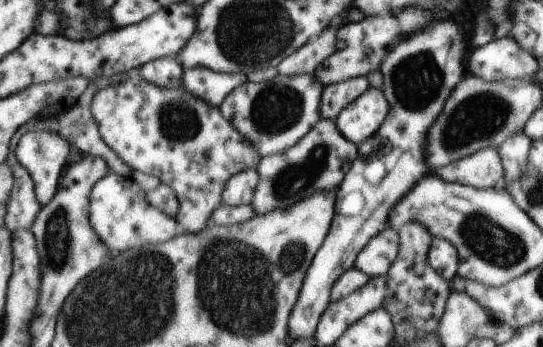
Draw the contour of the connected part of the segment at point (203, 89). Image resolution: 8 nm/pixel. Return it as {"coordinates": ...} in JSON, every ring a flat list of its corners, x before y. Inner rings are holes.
{"coordinates":[[193,67,184,70,181,86,198,99,220,108,223,99,246,82,247,76,243,73,220,73,205,67]]}

